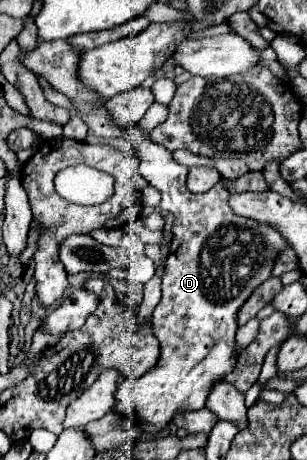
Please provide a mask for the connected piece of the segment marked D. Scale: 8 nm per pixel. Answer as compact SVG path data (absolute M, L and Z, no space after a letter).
M38 39L36 51L30 55L22 53L22 63L36 75L46 77L56 91L64 93L80 109L80 119L96 137L120 137L136 149L142 161L138 173L162 193L160 207L174 215L174 239L162 277L162 299L152 315L154 333L162 349L160 359L146 375L132 381L128 393L122 393L118 385L114 405L124 421L138 419L144 433L158 433L172 421L176 411L202 409L212 387L234 371L238 361L238 311L254 289L272 275L274 261L290 245L276 227L236 215L228 207L228 191L220 183L206 193L190 193L186 187L188 167L174 163L172 153L154 143L138 125L118 127L106 109L106 101L100 103L96 91L84 87L80 81L80 59L82 53L68 41L44 43Z

